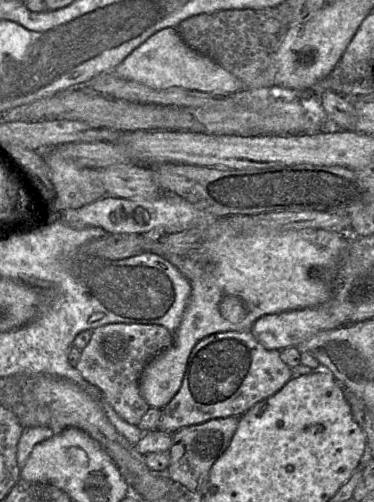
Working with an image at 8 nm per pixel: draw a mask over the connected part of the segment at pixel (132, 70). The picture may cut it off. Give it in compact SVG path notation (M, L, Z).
M173 27L161 29L151 35L112 71L121 78L134 80L157 90L178 87L204 93L227 94L243 88L239 78L191 48Z

